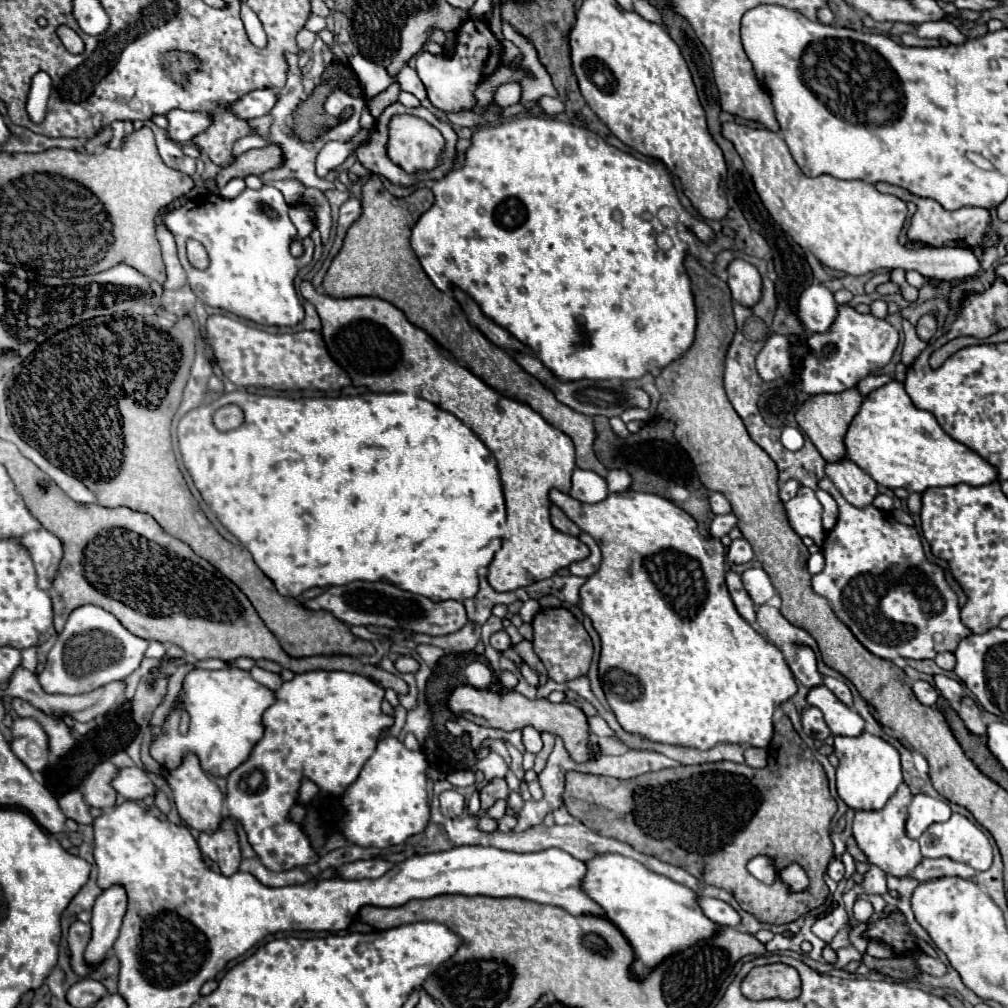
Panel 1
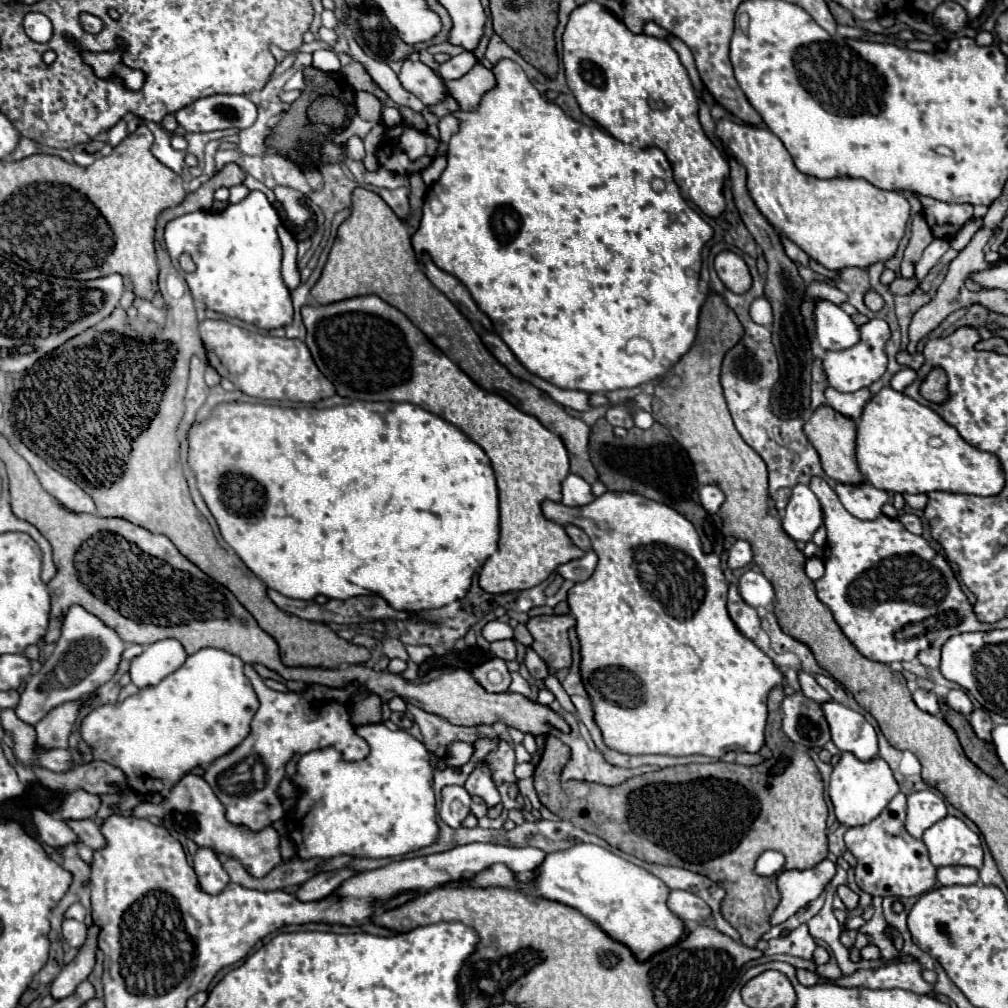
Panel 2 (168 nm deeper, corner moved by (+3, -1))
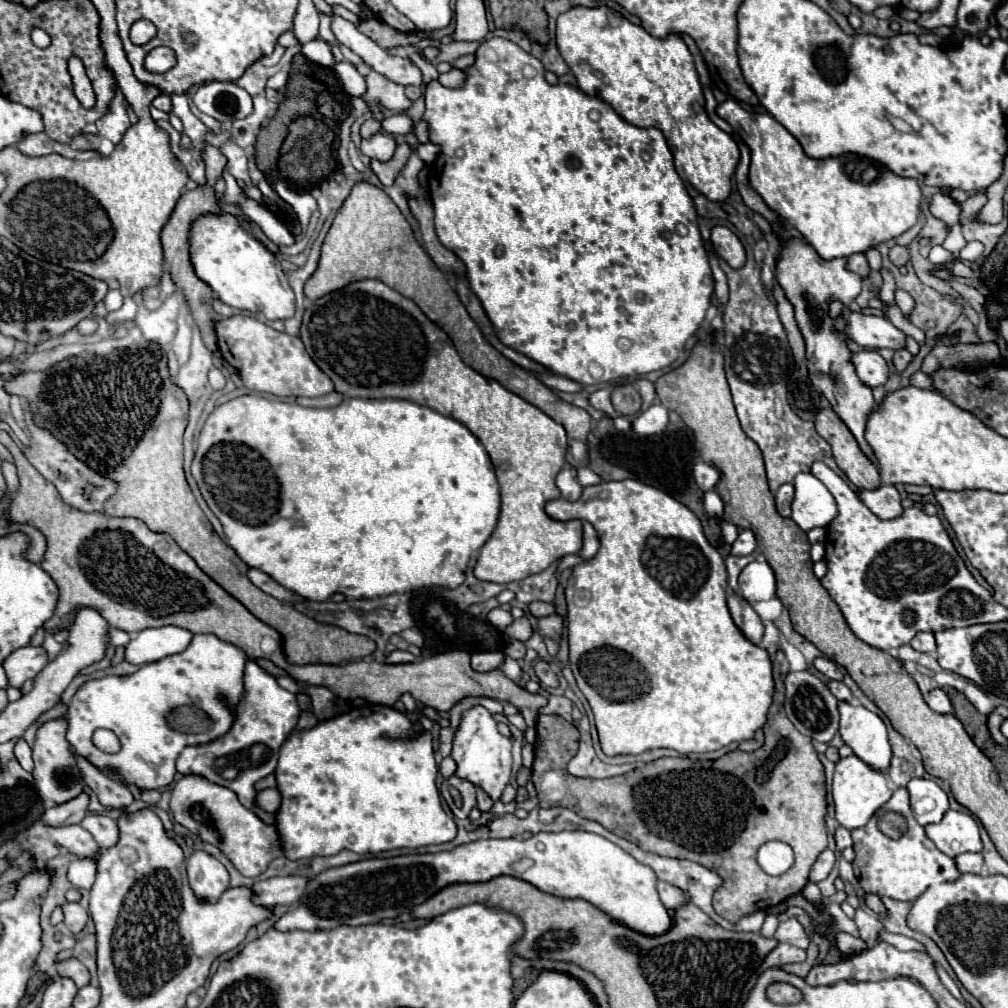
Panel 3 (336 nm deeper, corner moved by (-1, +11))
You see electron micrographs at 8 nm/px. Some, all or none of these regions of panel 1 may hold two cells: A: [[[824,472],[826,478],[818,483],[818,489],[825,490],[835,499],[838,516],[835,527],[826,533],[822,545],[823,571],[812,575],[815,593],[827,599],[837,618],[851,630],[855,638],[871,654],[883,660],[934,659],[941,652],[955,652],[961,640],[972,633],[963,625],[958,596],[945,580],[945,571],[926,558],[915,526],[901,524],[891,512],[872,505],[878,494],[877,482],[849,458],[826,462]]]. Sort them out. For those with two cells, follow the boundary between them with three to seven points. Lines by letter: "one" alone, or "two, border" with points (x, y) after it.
A: two, border (826, 478), (850, 503), (858, 507), (867, 504), (871, 505)

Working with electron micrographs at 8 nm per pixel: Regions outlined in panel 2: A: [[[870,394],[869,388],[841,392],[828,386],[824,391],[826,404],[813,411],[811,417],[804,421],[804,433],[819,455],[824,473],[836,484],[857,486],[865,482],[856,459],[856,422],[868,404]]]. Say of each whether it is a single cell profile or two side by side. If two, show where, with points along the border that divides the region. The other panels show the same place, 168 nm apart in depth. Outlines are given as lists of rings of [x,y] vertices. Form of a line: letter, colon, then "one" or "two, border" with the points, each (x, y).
A: two, border (826, 404), (841, 414), (855, 422)

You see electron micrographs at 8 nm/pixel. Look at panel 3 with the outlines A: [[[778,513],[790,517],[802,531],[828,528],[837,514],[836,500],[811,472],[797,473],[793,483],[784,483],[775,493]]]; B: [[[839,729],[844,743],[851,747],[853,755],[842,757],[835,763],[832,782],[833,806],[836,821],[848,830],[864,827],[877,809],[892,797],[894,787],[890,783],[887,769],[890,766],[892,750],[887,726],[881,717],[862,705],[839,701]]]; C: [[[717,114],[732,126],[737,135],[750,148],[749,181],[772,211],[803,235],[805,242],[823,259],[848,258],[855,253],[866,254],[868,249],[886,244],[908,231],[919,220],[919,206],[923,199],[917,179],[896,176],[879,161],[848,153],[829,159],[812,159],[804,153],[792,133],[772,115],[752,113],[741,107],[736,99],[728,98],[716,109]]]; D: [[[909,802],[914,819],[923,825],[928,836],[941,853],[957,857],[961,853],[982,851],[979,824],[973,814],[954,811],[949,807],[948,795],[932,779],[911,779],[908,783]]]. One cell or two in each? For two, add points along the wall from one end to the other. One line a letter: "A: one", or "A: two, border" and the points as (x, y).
A: two, border (793, 483), (794, 496), (790, 504), (789, 516)
B: two, border (853, 754), (859, 756), (874, 768), (886, 770)
C: one
D: two, border (949, 808), (938, 822), (929, 823), (924, 826)

